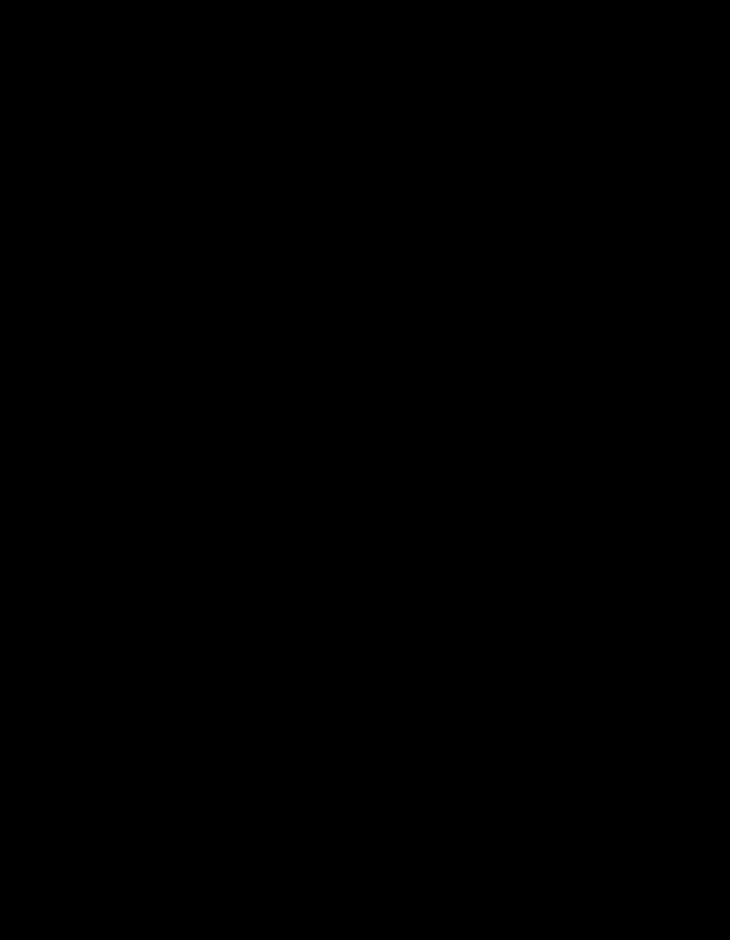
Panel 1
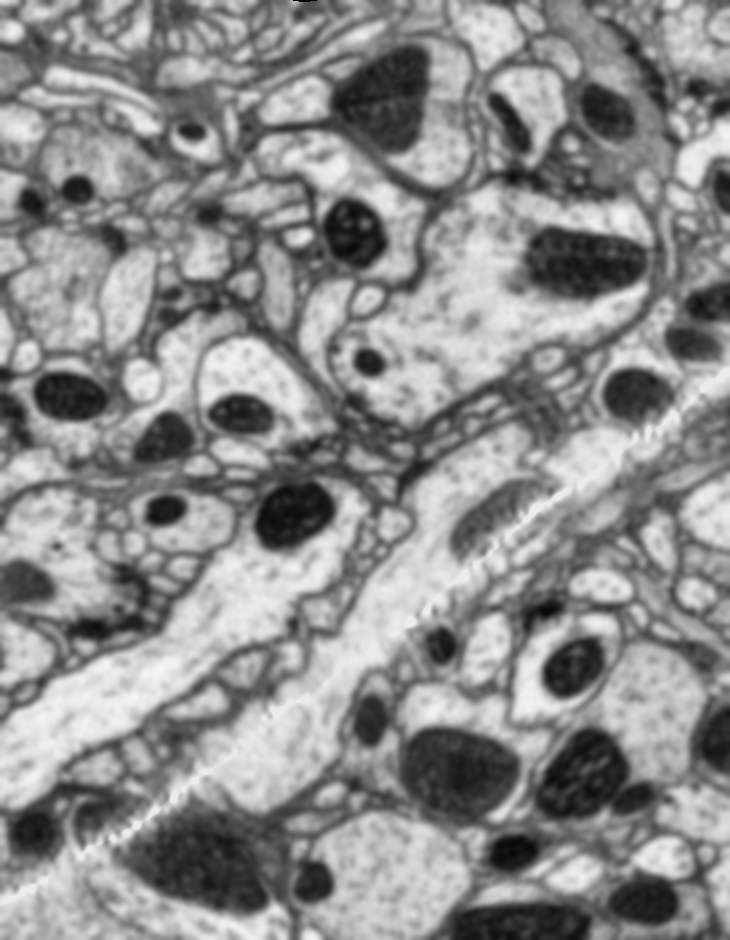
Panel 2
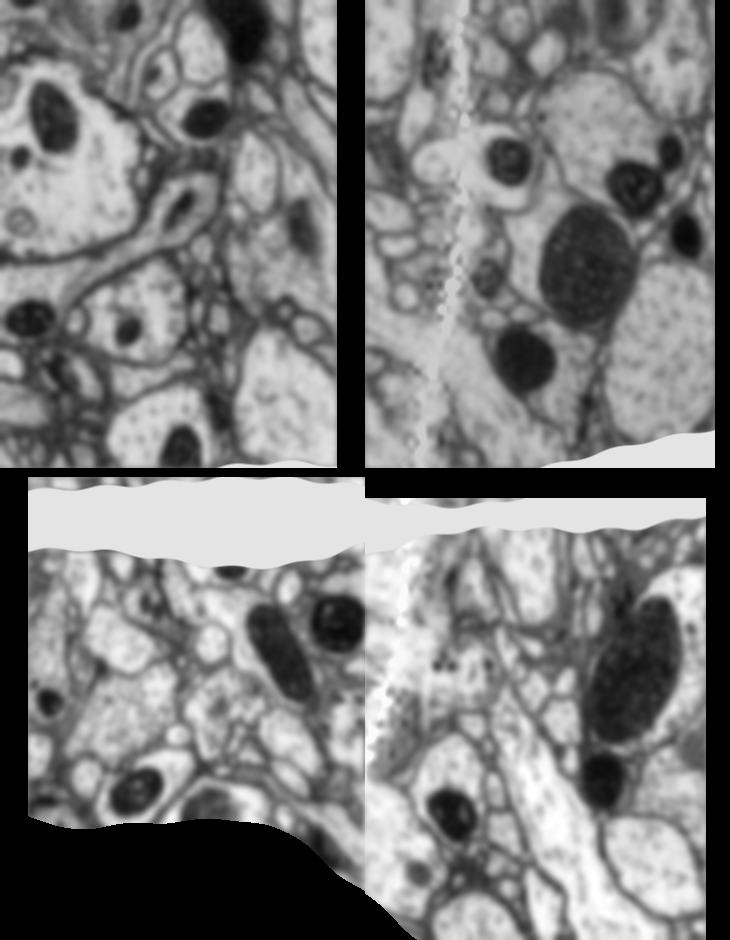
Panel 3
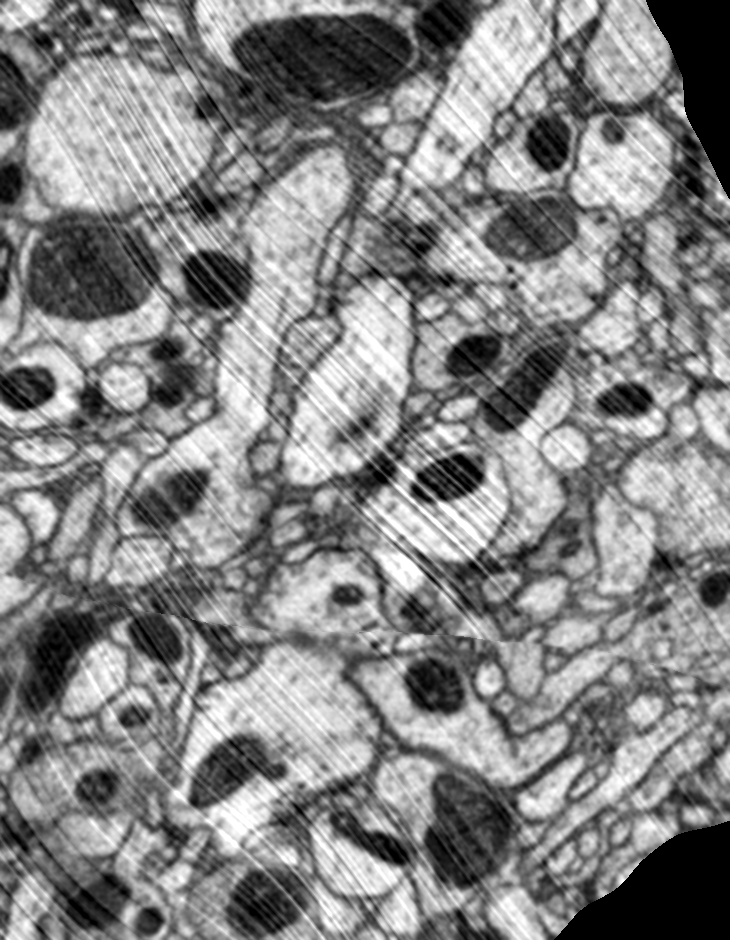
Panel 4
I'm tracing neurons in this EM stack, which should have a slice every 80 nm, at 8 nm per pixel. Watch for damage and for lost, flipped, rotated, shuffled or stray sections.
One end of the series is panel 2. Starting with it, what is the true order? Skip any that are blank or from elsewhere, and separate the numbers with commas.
2, 4, 3

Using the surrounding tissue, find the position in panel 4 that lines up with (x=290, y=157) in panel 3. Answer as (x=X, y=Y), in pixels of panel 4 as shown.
(x=112, y=533)

